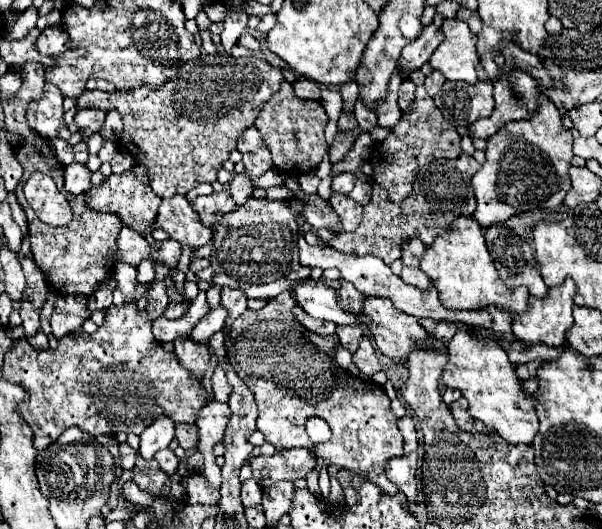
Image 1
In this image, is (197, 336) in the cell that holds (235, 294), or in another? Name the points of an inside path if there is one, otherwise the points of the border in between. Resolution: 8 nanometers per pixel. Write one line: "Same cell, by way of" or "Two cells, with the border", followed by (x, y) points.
Two cells, with the border (221, 306), (224, 307), (224, 309), (228, 312), (223, 332)

